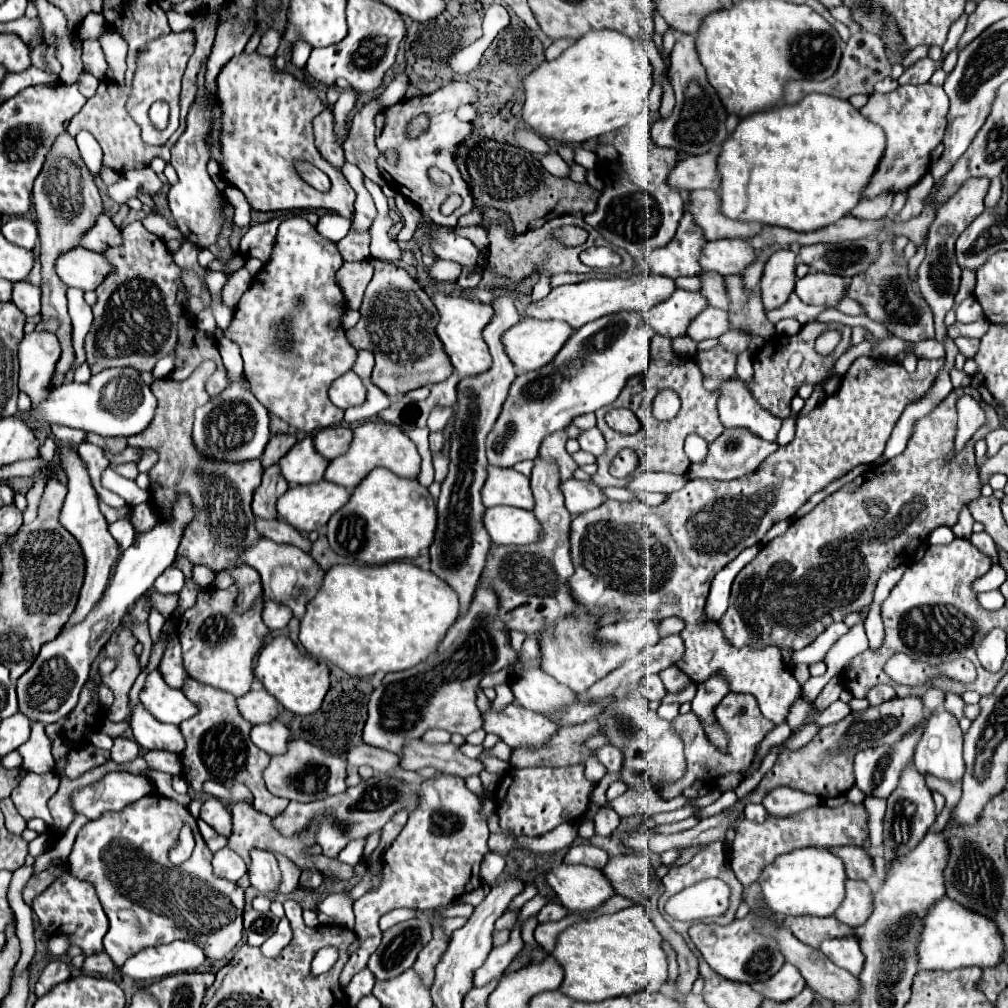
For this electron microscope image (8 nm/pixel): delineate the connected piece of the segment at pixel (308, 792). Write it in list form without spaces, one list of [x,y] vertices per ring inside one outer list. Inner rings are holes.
[[[292,739],[288,741],[288,751],[282,755],[272,755],[270,765],[264,769],[264,783],[268,791],[276,797],[294,799],[294,801],[316,801],[328,795],[336,795],[346,791],[346,761],[326,753],[324,749],[304,741]]]

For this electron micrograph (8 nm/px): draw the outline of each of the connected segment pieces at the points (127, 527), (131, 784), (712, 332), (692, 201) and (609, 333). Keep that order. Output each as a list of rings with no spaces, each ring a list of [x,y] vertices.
[[[120,519],[109,524],[109,531],[119,544],[119,556],[112,567],[114,573],[123,552],[134,543],[136,533],[129,519]]]
[[[112,771],[100,781],[74,791],[70,805],[76,815],[98,819],[104,811],[120,811],[128,803],[134,803],[150,793],[154,793],[154,785],[148,777],[132,775],[128,771]]]
[[[708,307],[698,317],[694,317],[694,321],[688,325],[686,335],[696,341],[702,341],[702,339],[710,339],[710,337],[720,337],[728,329],[730,329],[730,323],[728,323],[726,311]]]
[[[690,191],[686,197],[686,209],[692,213],[694,223],[702,229],[706,241],[726,239],[726,237],[752,237],[760,231],[760,223],[734,221],[718,211],[716,191]]]
[[[638,313],[606,315],[598,321],[582,325],[582,329],[574,331],[566,341],[566,347],[562,351],[558,351],[558,355],[548,365],[544,365],[538,371],[518,375],[512,381],[508,399],[504,401],[504,407],[502,407],[502,413],[486,437],[488,463],[496,465],[496,467],[512,467],[518,461],[536,459],[540,445],[548,435],[552,435],[554,431],[566,429],[576,417],[580,417],[584,413],[594,413],[600,407],[612,405],[616,401],[616,397],[620,395],[620,391],[624,389],[626,381],[648,369],[652,337],[654,337],[652,327],[648,323],[642,323]]]

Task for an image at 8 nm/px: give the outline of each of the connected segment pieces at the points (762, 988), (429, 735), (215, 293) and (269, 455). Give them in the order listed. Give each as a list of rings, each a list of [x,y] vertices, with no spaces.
[[[784,963],[784,967],[770,977],[768,981],[760,981],[750,985],[756,993],[760,993],[764,999],[774,999],[774,1001],[786,1001],[790,997],[796,997],[806,985],[802,985],[802,975],[800,971],[790,965]]]
[[[430,729],[430,731],[426,731],[422,737],[424,737],[426,741],[430,741],[430,743],[448,743],[448,741],[450,741],[450,733],[446,733],[446,731],[442,731],[442,729]]]
[[[208,269],[206,275],[204,275],[204,281],[206,281],[208,289],[212,291],[212,299],[220,299],[220,291],[222,291],[222,287],[226,283],[226,275],[220,273],[220,271],[210,271]]]
[[[276,433],[276,435],[272,435],[272,439],[266,445],[266,451],[262,455],[262,465],[270,467],[270,465],[278,463],[280,457],[284,457],[294,443],[296,443],[296,435],[292,435],[292,433]]]

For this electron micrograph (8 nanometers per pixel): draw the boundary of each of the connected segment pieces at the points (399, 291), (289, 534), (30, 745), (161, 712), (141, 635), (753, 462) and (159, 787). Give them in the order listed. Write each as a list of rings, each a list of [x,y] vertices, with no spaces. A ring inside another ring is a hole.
[[[370,259],[370,263],[374,265],[374,279],[364,293],[362,319],[346,331],[346,337],[356,349],[368,349],[376,355],[372,381],[390,397],[444,381],[450,377],[452,365],[434,331],[438,313],[430,297],[402,267],[378,259]]]
[[[256,517],[256,529],[258,529],[258,533],[262,537],[272,539],[276,543],[290,543],[290,545],[296,545],[296,547],[300,547],[304,551],[310,551],[310,547],[312,547],[312,543],[308,539],[304,539],[294,527],[290,527],[282,519],[270,519],[270,521],[266,521],[266,519]]]
[[[32,721],[30,725],[32,725],[32,735],[18,749],[20,755],[24,757],[22,767],[26,767],[26,771],[32,771],[32,773],[50,773],[56,767],[54,757],[50,753],[52,741],[46,737],[42,723]]]
[[[156,669],[148,675],[140,693],[140,701],[158,721],[172,725],[180,725],[184,719],[196,715],[198,711],[196,705],[188,701],[180,689],[168,687]]]
[[[145,622],[143,624],[134,625],[132,630],[138,642],[143,644],[142,657],[140,657],[140,667],[144,669],[149,662],[153,643],[149,633],[149,624],[148,622]]]
[[[726,429],[714,443],[708,447],[708,455],[702,463],[692,463],[688,469],[690,479],[738,479],[750,475],[758,465],[778,449],[778,443],[762,441],[746,429]]]
[[[150,771],[148,777],[150,777],[152,781],[156,781],[156,791],[158,791],[160,795],[178,801],[180,805],[188,805],[190,797],[188,797],[188,795],[178,795],[178,793],[172,789],[172,775],[168,775],[168,773],[160,773],[160,771]]]

